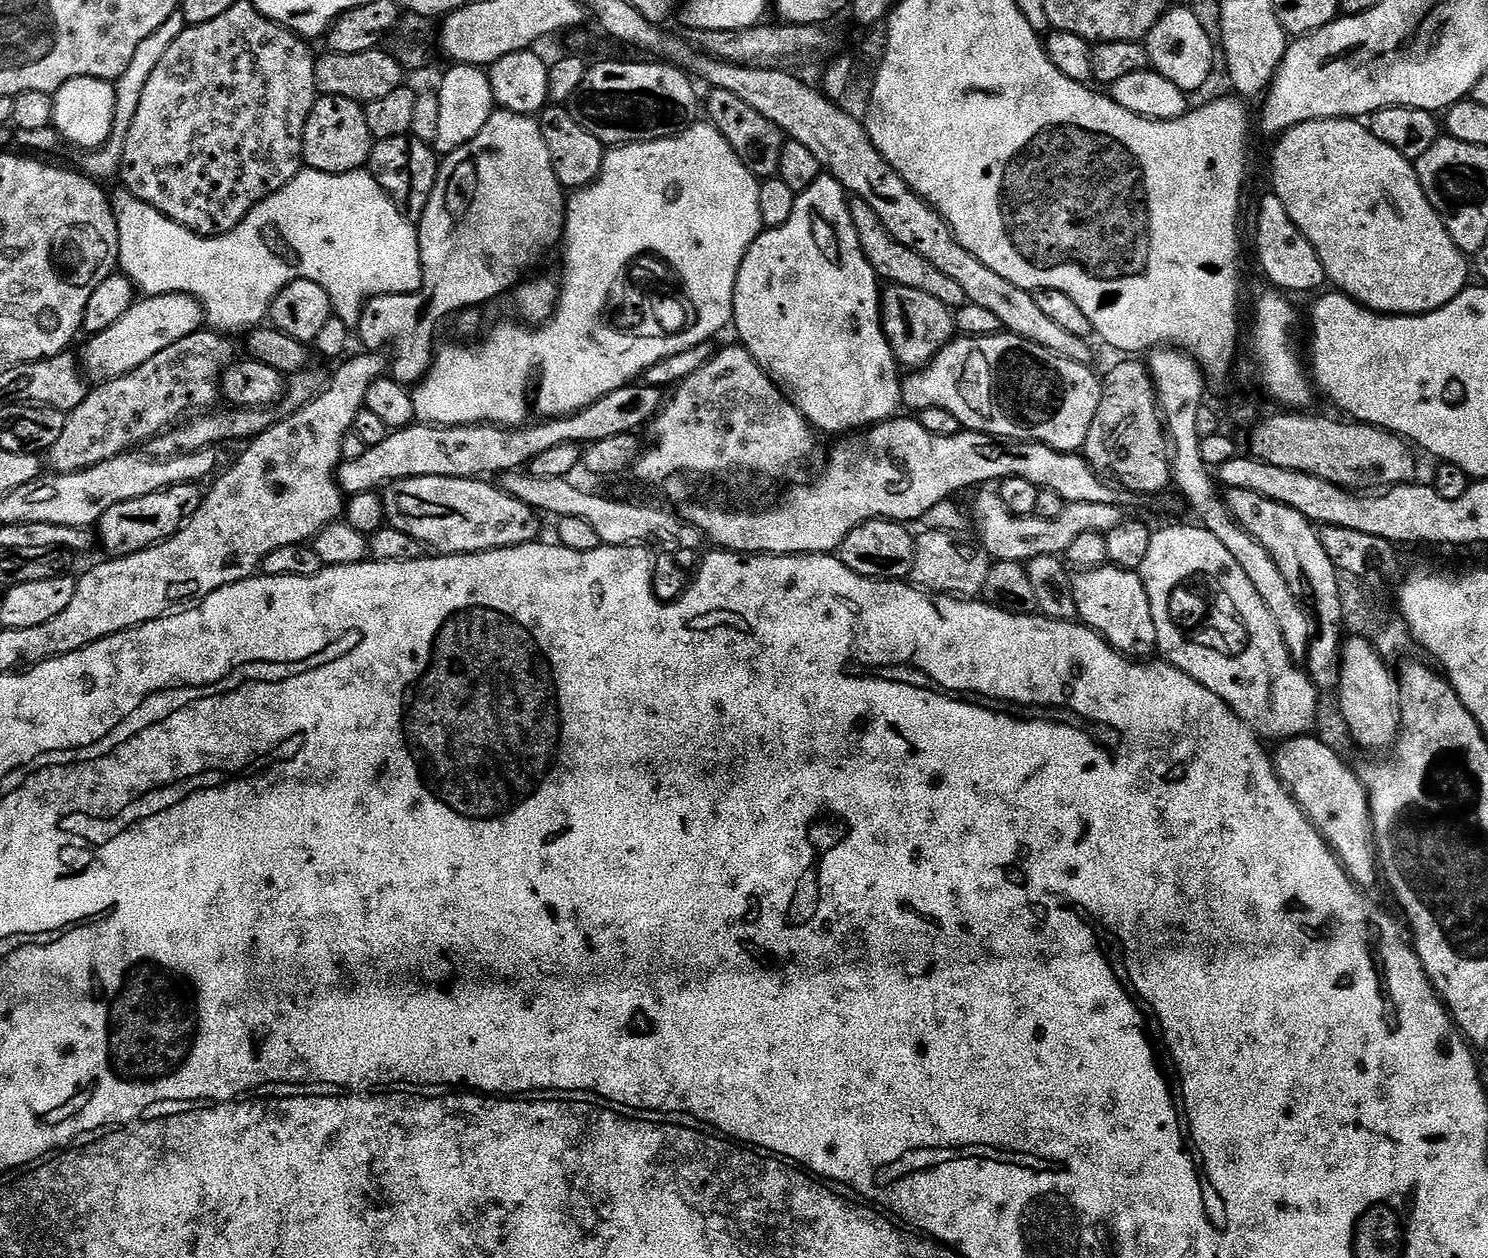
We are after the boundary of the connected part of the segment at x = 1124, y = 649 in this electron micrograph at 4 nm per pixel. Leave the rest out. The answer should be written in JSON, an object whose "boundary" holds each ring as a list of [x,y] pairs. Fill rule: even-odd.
{"boundary":[[[1085,568],[1077,571],[1072,577],[1074,586],[1074,602],[1077,617],[1088,628],[1094,629],[1104,641],[1116,652],[1129,658],[1148,658],[1151,652],[1157,651],[1158,630],[1154,630],[1154,614],[1150,610],[1150,598],[1146,594],[1146,586],[1139,572],[1131,572],[1125,568]]]}

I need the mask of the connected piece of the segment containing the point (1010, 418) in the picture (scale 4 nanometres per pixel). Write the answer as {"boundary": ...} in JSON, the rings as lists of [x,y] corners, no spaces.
{"boundary":[[[1001,334],[998,336],[960,336],[953,338],[952,341],[943,348],[940,353],[930,361],[925,368],[912,370],[903,377],[900,386],[900,399],[905,409],[909,408],[909,413],[919,414],[922,410],[937,408],[947,410],[958,418],[961,429],[969,432],[981,432],[987,436],[998,436],[1001,440],[1015,440],[1035,442],[1045,444],[1058,452],[1079,453],[1086,442],[1086,434],[1090,434],[1090,422],[1094,422],[1094,414],[1098,414],[1098,402],[1102,402],[1102,380],[1098,375],[1092,373],[1093,369],[1087,364],[1079,364],[1073,360],[1062,358],[1042,346],[1038,346],[1029,340],[1023,340],[1011,334]]]}

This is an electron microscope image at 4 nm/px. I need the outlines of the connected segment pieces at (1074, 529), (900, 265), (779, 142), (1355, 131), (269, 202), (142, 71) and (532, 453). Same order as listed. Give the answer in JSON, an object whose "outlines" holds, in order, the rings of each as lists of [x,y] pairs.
{"outlines":[[[[984,490],[970,507],[970,520],[976,524],[978,543],[993,561],[1005,560],[1024,564],[1043,556],[1063,557],[1069,546],[1082,534],[1107,534],[1126,519],[1125,509],[1106,502],[1078,502],[1065,504],[1062,515],[1054,520],[1044,520],[1038,515],[1015,516],[1002,506],[1002,498],[992,490]]],[[[852,198],[848,201],[848,209],[850,218],[854,218],[854,230],[858,230],[858,242],[862,246],[862,254],[866,254],[866,262],[876,271],[881,281],[898,286],[910,286],[910,290],[922,290],[922,294],[938,298],[938,302],[953,310],[962,308],[968,303],[966,294],[962,294],[962,289],[952,279],[946,278],[942,270],[930,266],[930,262],[926,262],[922,254],[914,254],[910,246],[902,246],[902,242],[898,242],[898,238],[894,238],[890,230],[882,226],[878,214],[870,210],[870,202]]],[[[713,88],[707,94],[709,95],[708,100],[706,96],[707,123],[714,125],[722,134],[722,138],[730,142],[730,150],[738,154],[742,166],[746,166],[746,170],[750,170],[750,174],[754,174],[757,180],[763,182],[773,179],[778,173],[778,162],[782,162],[782,146],[786,139],[784,131],[774,126],[770,118],[762,118],[762,114],[754,110],[754,106],[746,106],[742,98],[734,98],[730,90]]],[[[1349,118],[1346,120],[1311,120],[1302,122],[1298,126],[1288,129],[1279,137],[1276,149],[1272,152],[1272,188],[1271,191],[1278,198],[1282,198],[1282,206],[1286,206],[1286,214],[1298,226],[1298,230],[1314,246],[1318,258],[1324,267],[1324,274],[1327,283],[1335,291],[1343,292],[1352,300],[1357,300],[1362,307],[1372,312],[1379,312],[1386,316],[1421,316],[1427,312],[1438,310],[1446,306],[1457,294],[1466,287],[1469,287],[1468,272],[1470,276],[1470,264],[1464,253],[1458,251],[1446,226],[1442,226],[1442,220],[1430,206],[1422,186],[1418,182],[1418,174],[1413,161],[1408,160],[1398,150],[1386,146],[1386,142],[1378,142],[1374,134],[1359,119]]],[[[305,167],[289,182],[282,186],[270,198],[266,198],[260,204],[255,204],[246,214],[244,221],[237,226],[234,231],[227,232],[221,236],[200,236],[196,232],[186,230],[178,226],[178,222],[167,220],[161,212],[154,210],[146,202],[134,198],[123,190],[117,191],[118,194],[111,201],[112,213],[118,226],[118,258],[116,259],[119,271],[128,280],[129,285],[137,293],[144,296],[161,296],[162,294],[186,294],[196,299],[204,307],[205,321],[213,329],[223,330],[225,333],[233,334],[239,328],[251,330],[257,326],[263,325],[269,319],[272,311],[274,298],[290,282],[295,280],[305,280],[306,282],[318,282],[326,294],[330,294],[332,311],[334,315],[349,326],[359,325],[366,312],[366,305],[374,296],[385,296],[386,294],[402,294],[403,292],[419,292],[422,288],[420,278],[420,234],[417,225],[411,220],[402,218],[394,206],[394,202],[378,186],[378,182],[372,176],[371,171],[361,170],[359,172],[347,172],[341,176],[331,176],[325,172],[319,172],[310,167]]],[[[176,11],[170,14],[170,18],[166,18],[166,22],[162,22],[162,26],[158,26],[158,30],[154,30],[154,34],[150,34],[150,38],[146,38],[138,45],[138,50],[134,50],[134,58],[130,58],[130,66],[126,66],[126,74],[122,74],[115,80],[115,120],[112,126],[111,138],[102,149],[93,149],[85,156],[80,165],[81,171],[97,182],[105,182],[104,180],[119,173],[122,147],[125,146],[126,134],[129,132],[130,123],[134,120],[135,111],[138,110],[140,99],[142,99],[142,90],[146,87],[146,82],[150,79],[150,74],[154,74],[154,69],[158,66],[158,62],[162,62],[166,50],[170,50],[170,46],[174,42],[174,38],[178,38],[178,34],[182,34],[185,30],[184,13]]],[[[629,382],[624,387],[598,398],[598,402],[587,404],[585,408],[577,408],[573,414],[557,418],[540,418],[527,426],[518,428],[501,428],[490,424],[463,424],[457,428],[441,428],[416,422],[410,428],[389,431],[386,442],[373,448],[365,448],[362,458],[341,459],[340,467],[336,470],[336,483],[339,484],[341,492],[348,496],[357,496],[363,492],[383,489],[393,484],[395,480],[406,478],[423,476],[445,476],[467,480],[496,478],[505,472],[515,472],[531,465],[532,460],[538,458],[538,454],[543,454],[546,450],[554,450],[556,446],[563,444],[587,446],[594,442],[602,442],[602,438],[615,438],[617,434],[639,433],[641,431],[639,428],[647,429],[656,419],[665,400],[665,393],[661,389],[649,388],[642,382]]]]}

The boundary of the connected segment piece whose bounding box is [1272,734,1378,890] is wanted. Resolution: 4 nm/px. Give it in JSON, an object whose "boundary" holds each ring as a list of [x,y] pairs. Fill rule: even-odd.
{"boundary":[[[1309,734],[1306,736],[1295,736],[1289,740],[1281,740],[1275,745],[1276,752],[1272,756],[1272,765],[1276,768],[1276,777],[1284,783],[1284,787],[1288,789],[1289,794],[1296,799],[1296,805],[1308,815],[1308,821],[1316,827],[1320,832],[1320,836],[1326,841],[1328,847],[1332,849],[1332,853],[1340,859],[1340,865],[1348,871],[1348,877],[1356,883],[1361,889],[1368,890],[1375,880],[1378,880],[1378,857],[1376,855],[1376,835],[1372,833],[1372,811],[1368,805],[1368,792],[1364,789],[1364,781],[1359,775],[1352,773],[1352,768],[1331,748],[1328,744],[1323,744],[1322,741],[1316,737],[1316,734]]]}

